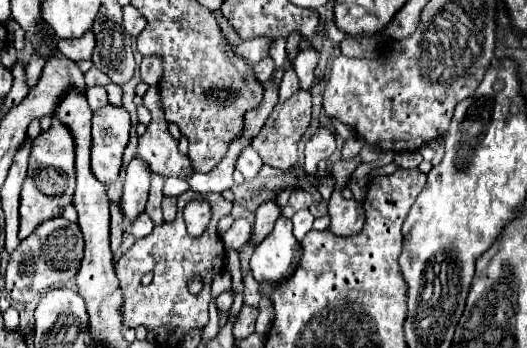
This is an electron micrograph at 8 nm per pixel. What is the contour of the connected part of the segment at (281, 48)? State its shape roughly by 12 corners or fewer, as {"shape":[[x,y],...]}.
{"shape":[[283,39],[273,42],[269,54],[275,68],[285,72],[293,69],[286,59],[286,43]]}

